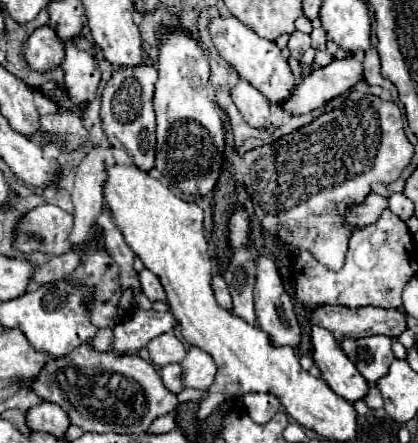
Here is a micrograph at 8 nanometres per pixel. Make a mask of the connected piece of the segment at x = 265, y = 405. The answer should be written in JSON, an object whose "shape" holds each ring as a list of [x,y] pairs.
{"shape":[[[244,394],[244,410],[256,424],[266,424],[280,408],[280,400],[274,394]]]}

